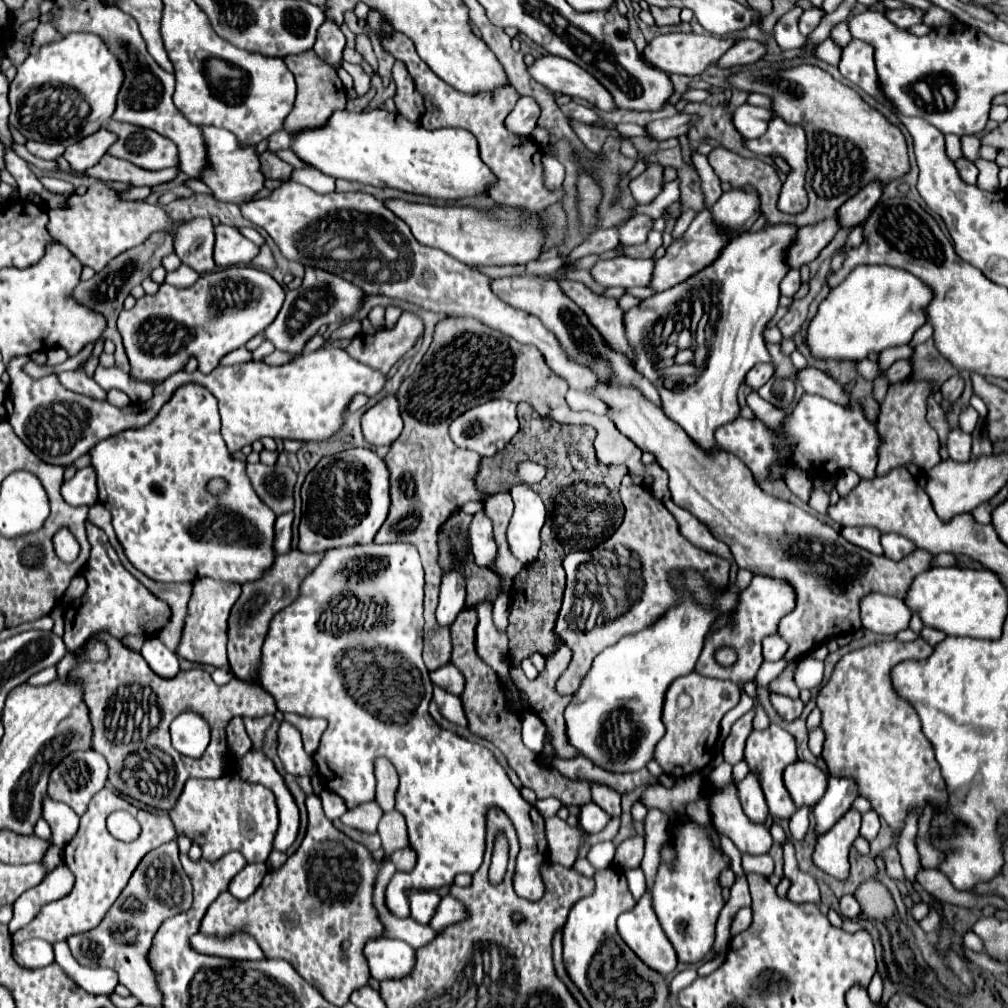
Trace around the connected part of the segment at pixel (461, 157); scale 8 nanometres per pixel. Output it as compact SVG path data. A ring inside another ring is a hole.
M381 108L369 112L335 110L325 126L297 132L291 138L291 150L301 162L333 178L389 186L445 200L487 194L489 184L495 180L479 158L477 140L471 132L463 128L425 130L419 122Z

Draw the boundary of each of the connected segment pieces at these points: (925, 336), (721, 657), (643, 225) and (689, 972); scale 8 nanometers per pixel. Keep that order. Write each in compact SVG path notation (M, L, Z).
M927 322L927 324L923 324L917 332L915 332L915 336L913 336L913 340L909 342L911 346L917 346L917 344L921 344L921 342L925 342L925 340L929 340L933 336L933 326Z
M730 647L719 648L715 654L717 654L715 662L719 662L721 666L723 666L723 664L725 664L725 666L731 666L731 664L734 664L737 659L736 652Z
M637 214L619 228L619 242L625 246L643 244L647 234L653 230L653 218L647 214Z
M687 968L687 970L681 970L669 984L669 1002L673 1004L675 998L677 998L677 992L681 992L683 988L687 988L693 980L697 978L697 972L695 968Z

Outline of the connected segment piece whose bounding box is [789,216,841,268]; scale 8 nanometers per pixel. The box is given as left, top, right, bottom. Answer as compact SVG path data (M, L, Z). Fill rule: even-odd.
M831 216L827 220L821 220L813 226L803 226L797 232L795 244L789 248L789 266L791 268L801 268L803 264L813 262L819 252L833 240L833 236L839 230L839 218Z

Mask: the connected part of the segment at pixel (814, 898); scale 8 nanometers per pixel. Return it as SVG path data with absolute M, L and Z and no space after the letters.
M789 840L783 846L783 854L785 854L785 876L791 880L791 888L787 892L787 898L797 904L803 904L803 902L819 904L817 882L813 876L799 870L797 860L795 860L795 848Z

